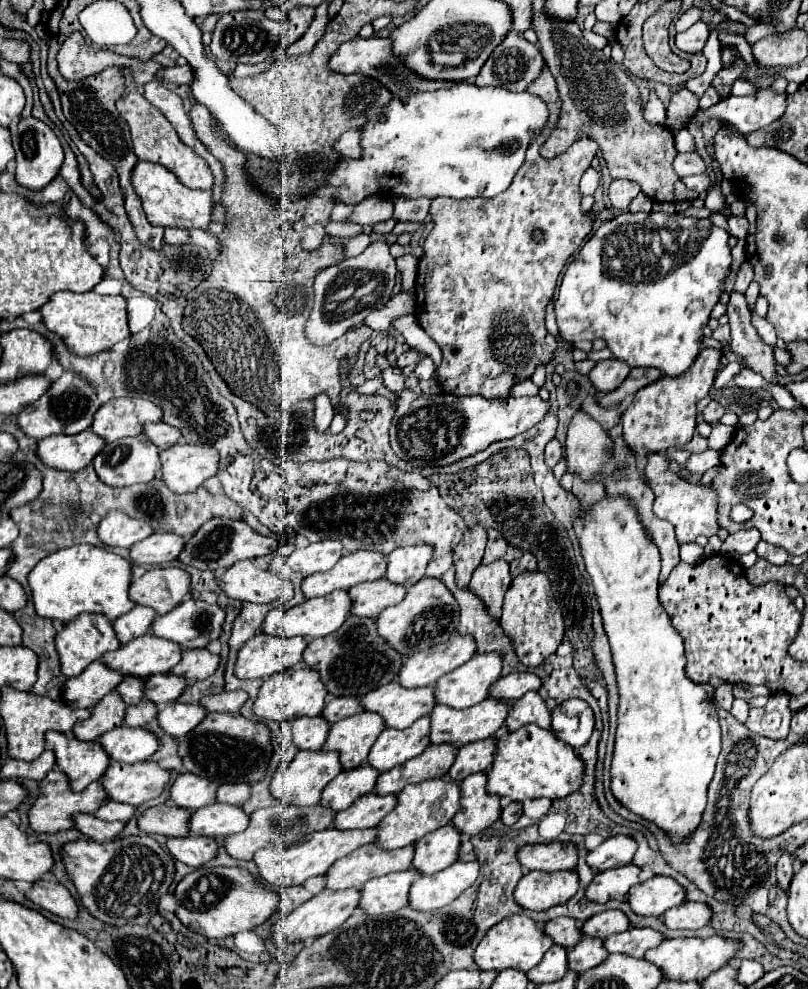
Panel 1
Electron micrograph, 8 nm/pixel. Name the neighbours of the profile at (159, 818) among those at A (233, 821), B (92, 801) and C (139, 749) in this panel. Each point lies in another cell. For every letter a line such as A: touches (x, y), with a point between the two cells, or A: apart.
A: touches (187, 823)
B: apart
C: apart

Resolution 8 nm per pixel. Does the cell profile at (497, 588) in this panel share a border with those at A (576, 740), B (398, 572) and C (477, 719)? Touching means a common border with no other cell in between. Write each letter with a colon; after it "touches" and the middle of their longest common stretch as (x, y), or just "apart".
A: apart
B: apart
C: apart

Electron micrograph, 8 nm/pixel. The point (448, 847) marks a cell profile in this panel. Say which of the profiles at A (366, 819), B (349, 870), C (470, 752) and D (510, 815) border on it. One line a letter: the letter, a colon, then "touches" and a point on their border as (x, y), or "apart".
A: apart
B: touches (412, 855)
C: apart
D: apart

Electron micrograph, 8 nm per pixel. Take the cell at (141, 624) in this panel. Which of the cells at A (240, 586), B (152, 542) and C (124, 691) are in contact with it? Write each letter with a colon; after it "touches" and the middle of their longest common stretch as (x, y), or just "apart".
A: apart
B: apart
C: apart

